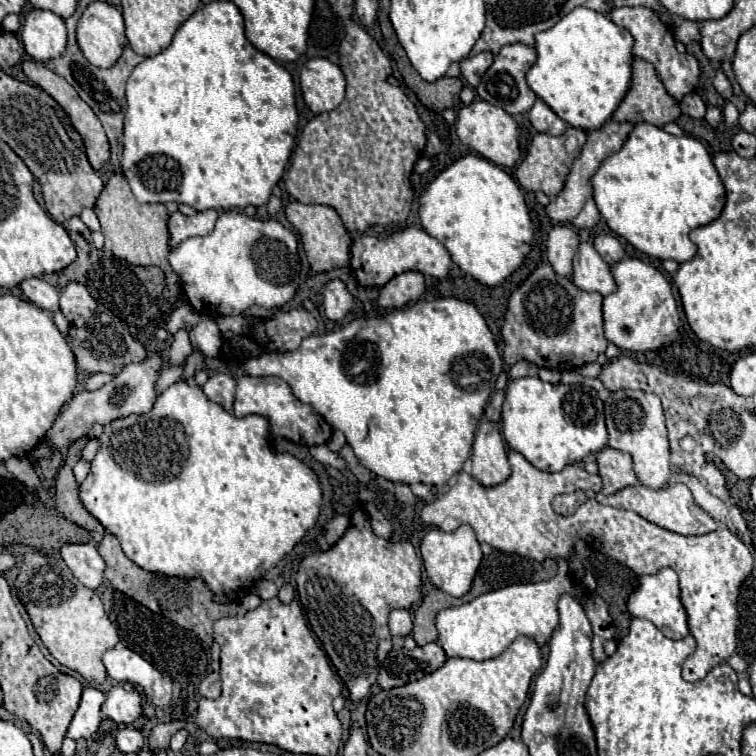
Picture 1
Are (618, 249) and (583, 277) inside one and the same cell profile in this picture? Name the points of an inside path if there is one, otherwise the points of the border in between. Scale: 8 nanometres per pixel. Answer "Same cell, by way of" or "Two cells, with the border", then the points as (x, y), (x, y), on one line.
Two cells, with the border (592, 242), (594, 248), (596, 248), (596, 250), (598, 251), (598, 254), (600, 254), (600, 256), (602, 256), (602, 258), (611, 267)

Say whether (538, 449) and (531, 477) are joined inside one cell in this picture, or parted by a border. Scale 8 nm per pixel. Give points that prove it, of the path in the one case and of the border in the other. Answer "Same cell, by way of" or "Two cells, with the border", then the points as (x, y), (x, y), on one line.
Two cells, with the border (508, 450), (514, 449), (516, 452), (519, 452), (532, 466), (544, 472), (556, 473), (563, 470), (567, 465), (581, 464)

